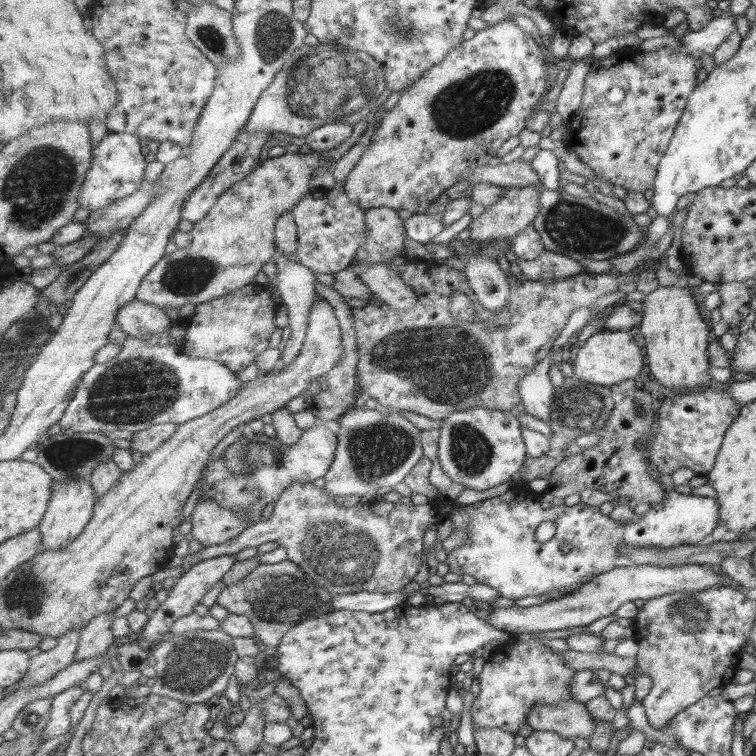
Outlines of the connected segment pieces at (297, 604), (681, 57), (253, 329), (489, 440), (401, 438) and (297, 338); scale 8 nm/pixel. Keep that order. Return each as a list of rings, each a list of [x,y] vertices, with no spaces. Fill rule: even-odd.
[[[286,559],[273,564],[259,566],[243,580],[222,589],[217,604],[229,613],[250,618],[256,637],[266,646],[279,647],[283,638],[297,625],[311,618],[334,612],[334,594],[323,585],[314,582],[295,561]]]
[[[666,46],[650,52],[640,51],[638,48],[619,49],[594,61],[584,78],[579,107],[569,122],[572,140],[565,144],[567,149],[574,152],[595,176],[602,177],[611,185],[641,193],[652,189],[656,167],[671,141],[675,126],[685,108],[687,96],[695,88],[695,76],[702,66],[707,65],[706,58],[692,57]],[[612,86],[619,86],[624,90],[624,98],[618,104],[611,104],[605,99],[605,94]]]
[[[255,282],[227,296],[196,305],[194,314],[186,319],[182,351],[192,357],[223,361],[233,371],[241,371],[254,364],[257,356],[269,348],[271,334],[277,330],[275,312],[278,306],[271,298],[271,291]]]
[[[475,408],[455,412],[441,420],[440,429],[441,438],[439,438],[437,455],[442,470],[453,482],[462,484],[466,490],[473,488],[483,492],[483,490],[489,490],[489,488],[511,481],[513,476],[523,469],[529,455],[526,440],[523,439],[523,424],[512,411]]]
[[[352,409],[335,423],[339,446],[335,462],[324,477],[323,489],[329,496],[373,496],[381,488],[395,488],[405,482],[423,458],[421,430],[399,413]]]
[[[277,251],[277,257],[273,260],[278,268],[277,276],[274,280],[273,287],[276,288],[282,297],[282,302],[288,310],[289,326],[292,329],[290,338],[286,341],[286,346],[283,349],[283,356],[281,356],[281,366],[289,365],[295,361],[295,357],[301,353],[302,346],[309,330],[309,314],[311,308],[315,306],[315,300],[318,298],[317,294],[317,276],[315,271],[310,270],[301,262],[293,262],[289,260],[289,254]]]

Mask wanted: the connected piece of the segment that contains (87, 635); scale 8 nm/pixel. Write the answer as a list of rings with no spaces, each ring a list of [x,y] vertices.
[[[114,611],[91,620],[81,634],[80,651],[77,652],[75,662],[106,654],[109,646],[115,642],[113,624],[115,624]]]

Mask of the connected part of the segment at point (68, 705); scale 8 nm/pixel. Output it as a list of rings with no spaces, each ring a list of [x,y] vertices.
[[[85,685],[77,686],[57,696],[53,697],[53,704],[51,708],[51,722],[47,724],[45,730],[46,740],[57,738],[57,736],[65,735],[69,733],[69,724],[71,724],[71,718],[69,718],[69,710],[73,708],[73,705],[83,698],[85,694]]]

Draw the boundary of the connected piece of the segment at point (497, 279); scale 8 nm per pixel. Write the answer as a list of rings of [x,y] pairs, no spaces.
[[[477,254],[469,258],[464,272],[477,298],[485,308],[499,314],[511,304],[509,277],[501,270],[496,260]]]

